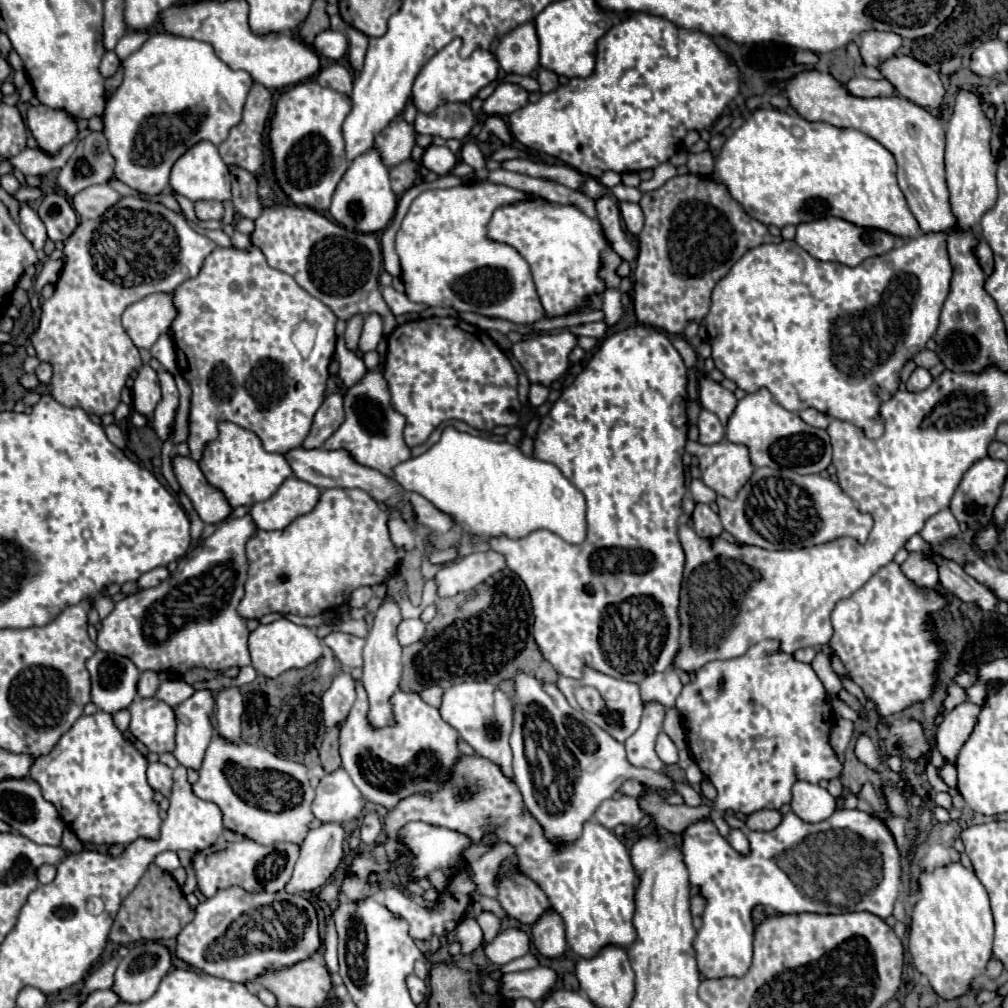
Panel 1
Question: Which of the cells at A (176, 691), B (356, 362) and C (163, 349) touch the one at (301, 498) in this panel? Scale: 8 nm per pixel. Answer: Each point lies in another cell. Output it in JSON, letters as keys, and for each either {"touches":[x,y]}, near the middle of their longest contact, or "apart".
{"A":"apart","B":"apart","C":"apart"}

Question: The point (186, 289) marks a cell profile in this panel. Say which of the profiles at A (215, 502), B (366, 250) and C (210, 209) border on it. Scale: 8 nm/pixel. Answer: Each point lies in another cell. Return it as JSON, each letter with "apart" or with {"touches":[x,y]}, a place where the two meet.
{"A":{"touches":[193,460]},"B":{"touches":[295,281]},"C":"apart"}

